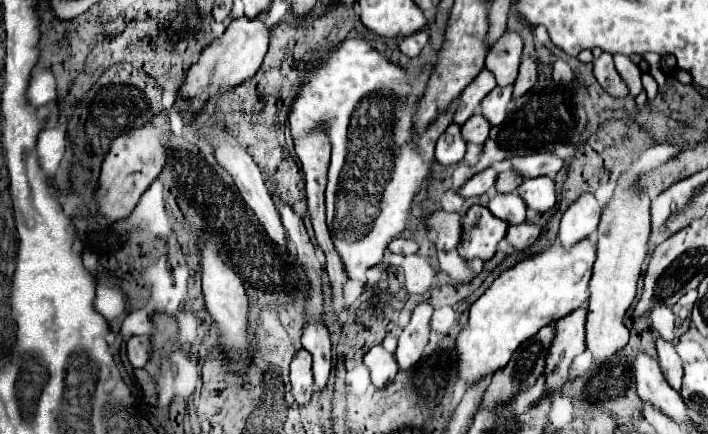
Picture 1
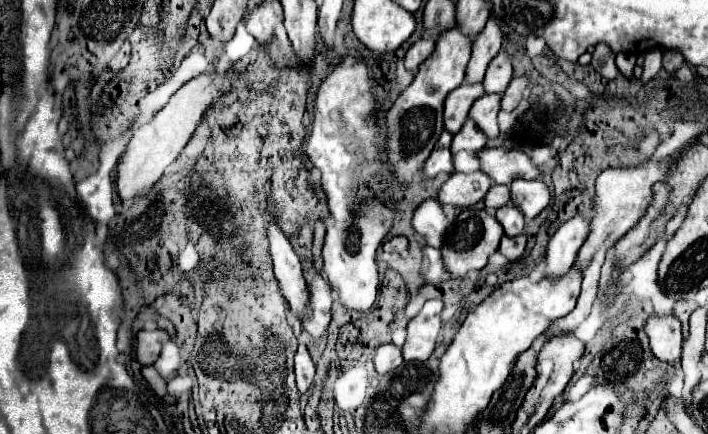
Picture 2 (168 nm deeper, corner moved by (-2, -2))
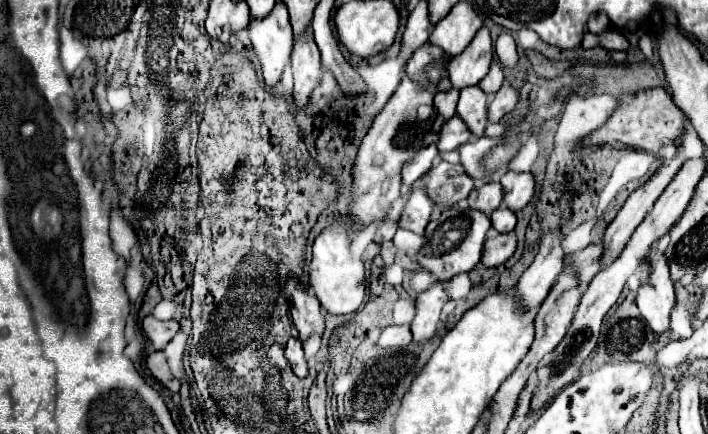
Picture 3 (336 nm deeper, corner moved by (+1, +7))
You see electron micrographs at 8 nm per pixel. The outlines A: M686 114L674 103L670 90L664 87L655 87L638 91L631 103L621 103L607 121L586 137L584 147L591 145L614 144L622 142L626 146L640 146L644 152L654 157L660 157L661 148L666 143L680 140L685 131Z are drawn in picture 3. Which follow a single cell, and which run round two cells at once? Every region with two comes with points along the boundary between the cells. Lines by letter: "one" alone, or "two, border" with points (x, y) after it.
A: one

